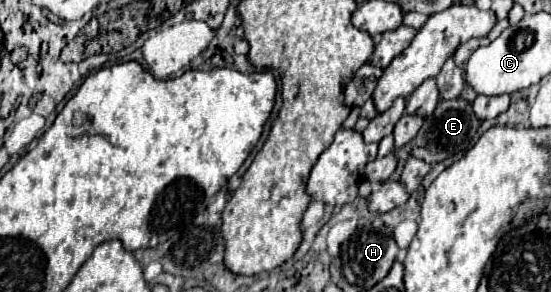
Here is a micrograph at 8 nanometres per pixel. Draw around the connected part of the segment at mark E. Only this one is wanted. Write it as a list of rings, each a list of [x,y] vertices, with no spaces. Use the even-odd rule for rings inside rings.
[[[461,97],[449,99],[449,101],[443,99],[443,101],[439,101],[437,109],[429,117],[425,117],[423,127],[419,129],[419,133],[411,141],[411,145],[413,145],[411,155],[415,155],[431,165],[445,161],[445,159],[451,159],[451,157],[461,157],[473,145],[473,139],[475,139],[479,125],[481,125],[481,121],[473,113],[473,107],[469,101],[465,101]]]

